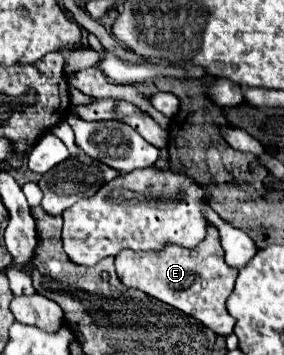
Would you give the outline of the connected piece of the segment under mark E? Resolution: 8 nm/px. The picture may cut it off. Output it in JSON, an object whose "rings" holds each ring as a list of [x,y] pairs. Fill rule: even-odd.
{"rings":[[[215,227],[207,229],[207,239],[199,243],[195,249],[183,247],[165,247],[163,251],[121,251],[115,255],[115,271],[117,277],[125,287],[139,289],[149,297],[155,297],[185,315],[191,315],[207,329],[215,331],[217,335],[231,335],[235,327],[235,319],[231,319],[229,311],[225,309],[225,301],[229,299],[237,271],[231,271],[223,259],[223,249],[219,243],[219,233]]]}

